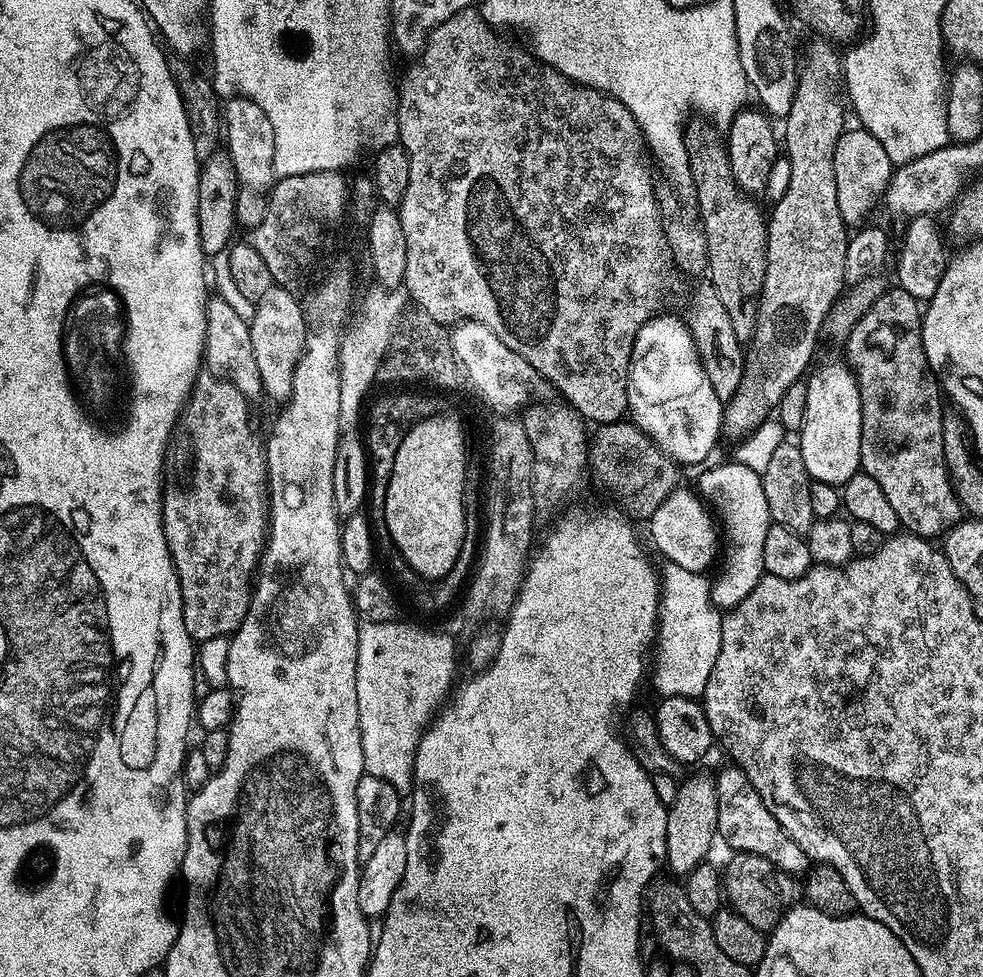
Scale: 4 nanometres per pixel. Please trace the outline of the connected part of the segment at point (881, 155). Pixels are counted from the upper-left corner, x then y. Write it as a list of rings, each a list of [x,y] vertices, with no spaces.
[[[849,127],[838,138],[834,150],[834,182],[838,184],[838,210],[845,225],[860,226],[872,212],[876,203],[881,203],[892,181],[894,165],[890,154],[882,150],[882,142],[865,128]]]

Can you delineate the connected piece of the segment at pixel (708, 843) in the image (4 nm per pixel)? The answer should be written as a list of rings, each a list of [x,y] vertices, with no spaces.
[[[700,772],[679,781],[680,789],[672,804],[667,805],[666,854],[667,867],[689,874],[709,859],[708,851],[718,840],[718,790],[715,775]]]

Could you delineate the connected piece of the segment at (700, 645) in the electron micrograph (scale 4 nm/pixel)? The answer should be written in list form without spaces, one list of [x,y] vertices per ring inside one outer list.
[[[669,562],[664,566],[658,572],[660,604],[654,639],[656,665],[653,668],[651,665],[650,680],[652,676],[652,684],[661,697],[700,698],[722,646],[722,612],[712,598],[712,585],[705,573],[690,573]]]

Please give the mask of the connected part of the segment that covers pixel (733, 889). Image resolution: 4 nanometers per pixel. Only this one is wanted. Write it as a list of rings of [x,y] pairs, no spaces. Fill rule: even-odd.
[[[749,852],[739,853],[731,858],[733,860],[729,862],[728,869],[724,868],[722,872],[723,895],[731,911],[746,918],[746,922],[750,922],[750,926],[760,932],[771,933],[784,917],[784,913],[801,903],[801,881],[793,873],[775,868],[773,864],[766,862],[766,858],[758,858]]]

